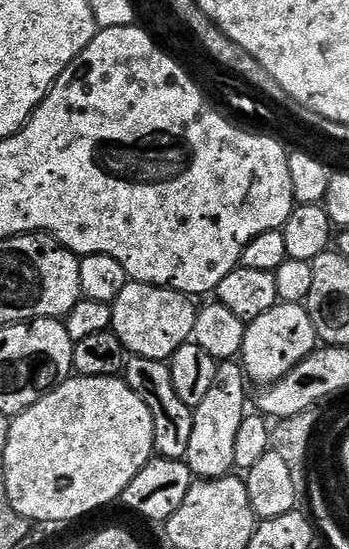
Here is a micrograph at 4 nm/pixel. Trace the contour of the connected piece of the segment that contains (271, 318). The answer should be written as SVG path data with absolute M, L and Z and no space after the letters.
M274 305L265 315L257 315L257 319L246 322L247 330L243 340L241 364L246 380L256 386L266 387L279 381L297 363L301 363L306 357L314 353L317 342L311 337L313 319L309 319L306 308L303 305Z

